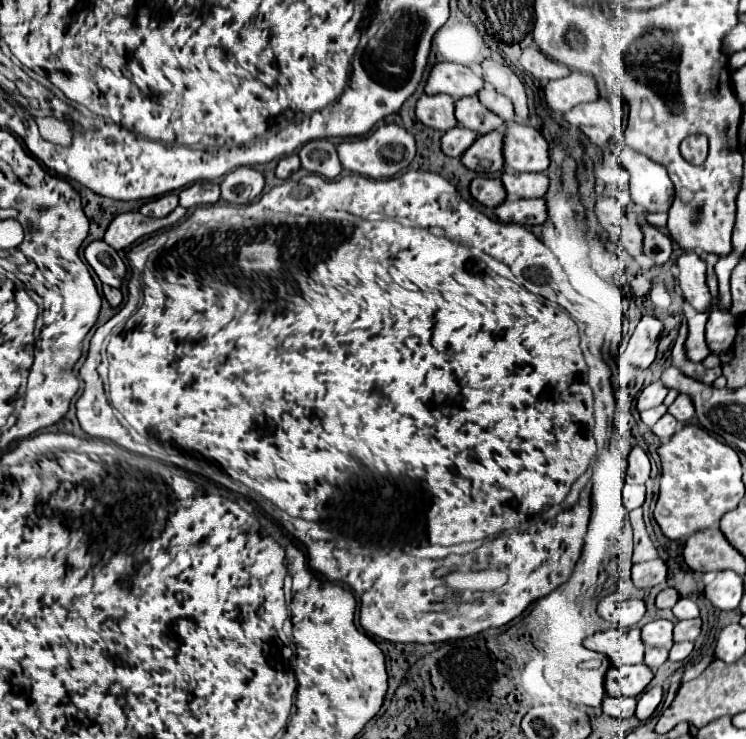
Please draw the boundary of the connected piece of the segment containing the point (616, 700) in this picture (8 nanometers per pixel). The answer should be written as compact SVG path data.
M606 697L602 701L602 711L616 717L616 719L628 719L634 715L636 709L636 699L628 697Z

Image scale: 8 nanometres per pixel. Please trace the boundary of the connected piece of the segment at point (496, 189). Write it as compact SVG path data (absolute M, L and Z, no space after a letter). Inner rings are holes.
M488 177L472 179L470 195L472 195L472 199L476 199L478 203L482 203L486 207L496 207L506 199L500 179L488 179Z

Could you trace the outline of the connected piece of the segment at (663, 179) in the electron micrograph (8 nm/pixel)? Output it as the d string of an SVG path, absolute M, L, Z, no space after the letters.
M622 147L620 163L630 173L630 195L636 205L642 205L648 213L670 209L674 185L662 165L628 147Z

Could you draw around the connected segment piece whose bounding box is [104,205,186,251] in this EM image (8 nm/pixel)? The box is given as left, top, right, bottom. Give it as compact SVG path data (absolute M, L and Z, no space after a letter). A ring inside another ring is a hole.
M180 205L164 219L144 217L142 213L120 213L108 225L104 241L110 247L114 247L116 251L120 251L120 249L132 245L134 241L138 241L140 237L146 237L150 233L156 233L160 229L176 225L184 215L186 215L186 209L180 207Z

